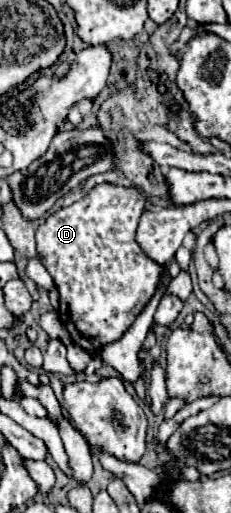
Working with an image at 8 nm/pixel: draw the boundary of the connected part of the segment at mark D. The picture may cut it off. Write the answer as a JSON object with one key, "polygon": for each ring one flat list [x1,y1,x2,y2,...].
{"polygon":[[103,182,87,192,81,200,63,206,51,214,37,230,37,252,43,258,47,272,53,276,59,290,59,318,69,332,73,344,89,352,99,352,103,346,117,342,135,322,139,312,151,300,159,282,159,264,147,258,135,242,139,216,145,210,145,198,131,186,113,186]]}

